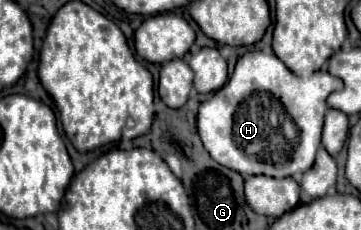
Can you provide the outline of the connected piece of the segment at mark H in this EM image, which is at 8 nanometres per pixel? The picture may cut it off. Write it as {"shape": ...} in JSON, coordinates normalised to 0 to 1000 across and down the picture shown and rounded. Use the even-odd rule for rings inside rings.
{"shape":[[[690,222],[690,230],[679,230],[657,265],[651,309],[645,309],[640,343],[629,352],[629,370],[612,378],[584,430],[573,430],[551,465],[551,491],[546,491],[546,570],[551,570],[557,622],[579,657],[579,674],[596,700],[607,700],[607,717],[618,717],[629,735],[651,735],[668,761],[806,770],[817,752],[839,752],[839,743],[850,743],[867,717],[873,657],[878,657],[878,639],[889,622],[895,500],[906,483],[900,430],[911,422],[911,404],[939,396],[939,387],[950,387],[950,352],[939,352],[939,335],[911,326],[906,309],[878,309],[861,335],[834,343],[834,335],[812,326],[789,291],[789,274],[773,248],[762,248],[756,230],[734,239],[729,222]],[[789,483],[795,483],[795,500],[806,509],[806,526],[812,526],[812,543],[823,561],[817,622],[795,622],[795,596],[784,587],[784,535],[789,535],[789,517],[801,517],[789,500]]]}

